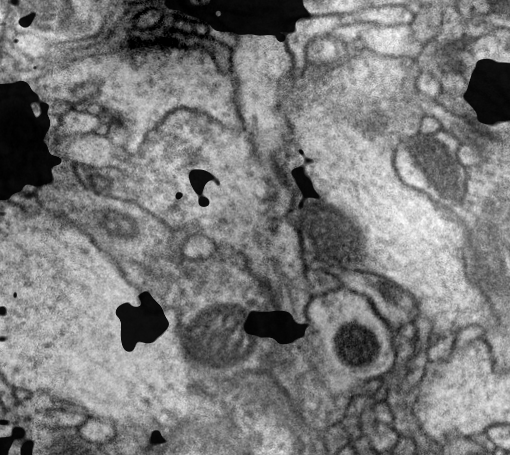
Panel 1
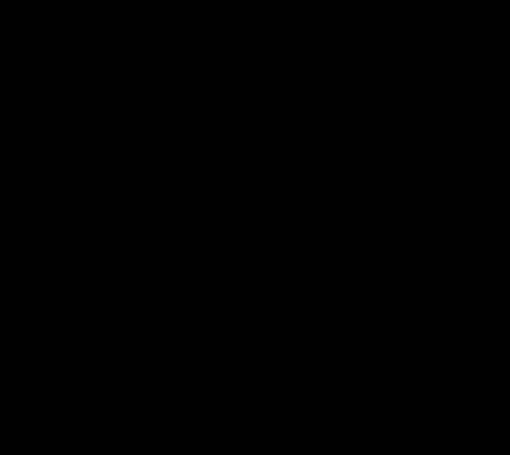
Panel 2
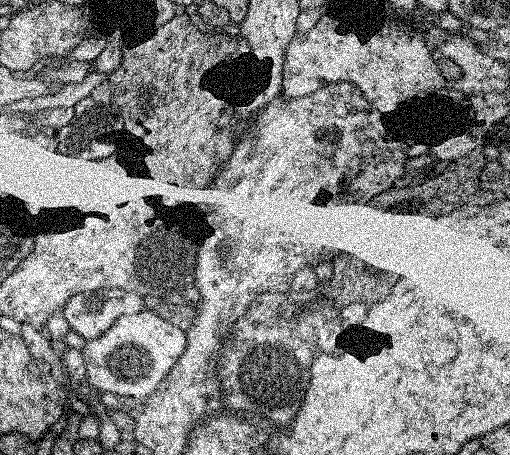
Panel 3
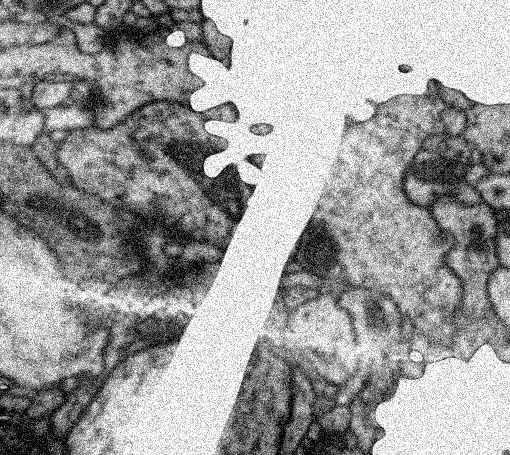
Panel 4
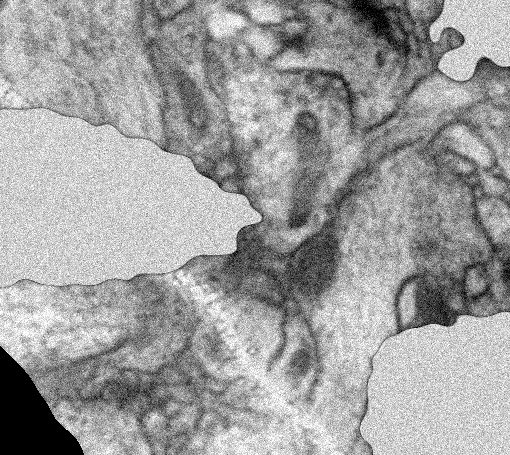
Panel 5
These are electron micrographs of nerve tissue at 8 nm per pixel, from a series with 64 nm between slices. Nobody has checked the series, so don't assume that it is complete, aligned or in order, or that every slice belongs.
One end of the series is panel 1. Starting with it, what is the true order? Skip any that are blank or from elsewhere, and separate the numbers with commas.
1, 3, 5, 4

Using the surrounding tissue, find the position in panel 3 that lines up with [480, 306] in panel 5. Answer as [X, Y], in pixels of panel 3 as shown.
[86, 74]

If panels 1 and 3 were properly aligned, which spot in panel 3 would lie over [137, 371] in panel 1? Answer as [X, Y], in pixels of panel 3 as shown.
[340, 425]

